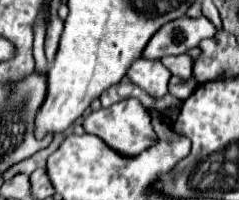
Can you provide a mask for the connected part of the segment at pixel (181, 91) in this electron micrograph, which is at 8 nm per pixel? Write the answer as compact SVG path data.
M191 77L187 83L185 81L181 81L181 79L173 79L173 83L169 81L169 87L173 87L173 91L175 91L175 97L177 99L181 99L181 101L185 101L191 93L193 93L193 89L197 87L197 81Z

